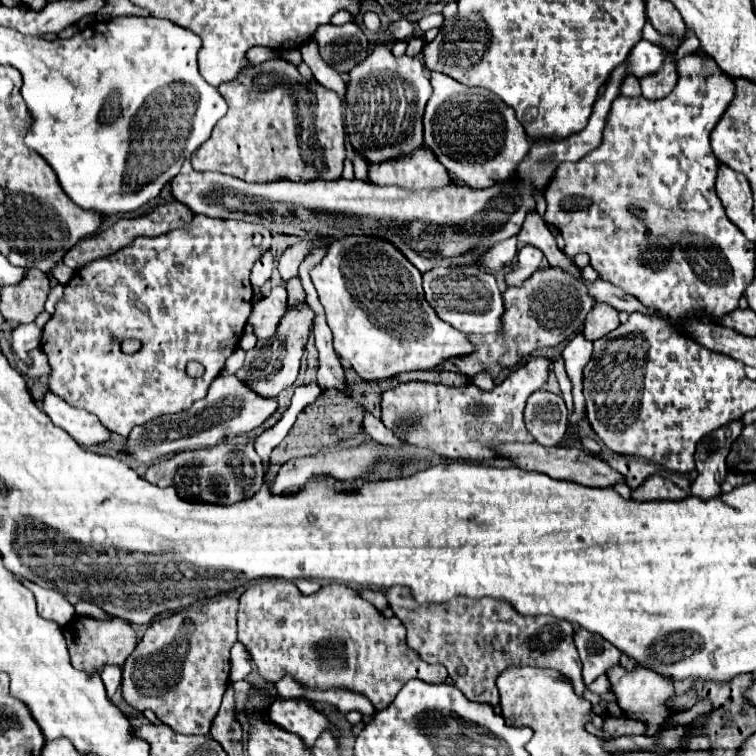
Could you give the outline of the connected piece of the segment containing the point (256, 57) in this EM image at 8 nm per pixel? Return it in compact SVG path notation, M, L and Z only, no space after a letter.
M253 46L253 48L249 50L249 62L251 62L251 64L261 64L261 62L271 60L271 58L275 58L275 56L277 56L275 50L269 50L269 48L263 48L263 46Z

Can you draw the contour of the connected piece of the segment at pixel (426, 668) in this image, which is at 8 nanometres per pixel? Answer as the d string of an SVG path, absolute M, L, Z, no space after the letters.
M255 580L255 582L251 582L251 586L239 598L239 642L247 646L247 650L251 652L251 660L257 664L259 674L265 680L277 682L277 676L281 676L281 672L293 672L293 676L297 676L297 680L305 680L305 684L313 684L313 688L349 688L353 692L361 692L365 696L369 696L375 710L387 708L387 704L393 702L397 692L413 678L429 682L429 684L439 684L439 682L447 680L447 670L441 664L423 662L419 658L419 654L407 646L407 642L405 642L405 626L395 616L385 618L373 604L369 604L367 600L357 596L357 592L353 588L349 588L349 586L345 586L345 584L327 584L319 592L315 592L311 596L305 596L305 594L297 592L297 586L293 582L287 582L287 580Z

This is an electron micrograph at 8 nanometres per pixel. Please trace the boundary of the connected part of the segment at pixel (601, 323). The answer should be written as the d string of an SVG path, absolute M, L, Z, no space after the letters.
M597 302L585 320L583 336L587 340L599 340L609 332L613 332L617 326L619 326L619 312L609 304Z

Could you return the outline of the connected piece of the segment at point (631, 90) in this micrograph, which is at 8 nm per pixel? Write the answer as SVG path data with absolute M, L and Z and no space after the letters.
M627 76L623 80L623 86L621 86L621 94L623 96L641 96L641 88L639 88L639 80L635 76Z

